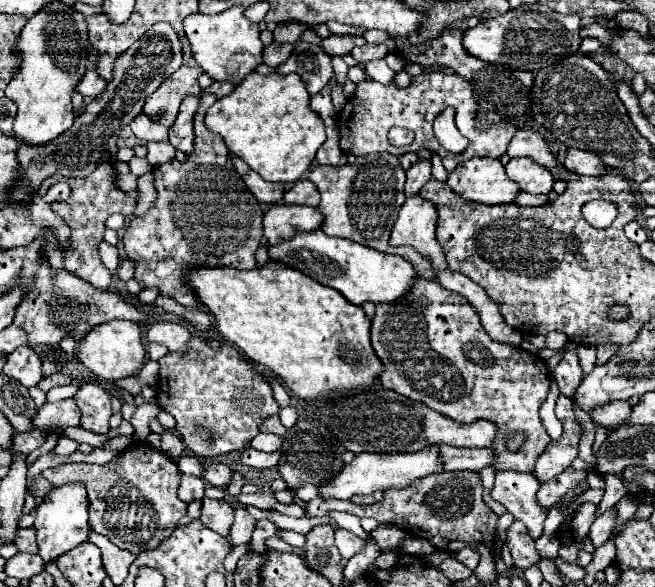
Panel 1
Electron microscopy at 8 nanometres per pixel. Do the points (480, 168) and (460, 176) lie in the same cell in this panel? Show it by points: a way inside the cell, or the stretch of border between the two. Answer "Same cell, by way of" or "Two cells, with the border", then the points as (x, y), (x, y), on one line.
Same cell, by way of (477, 176)

